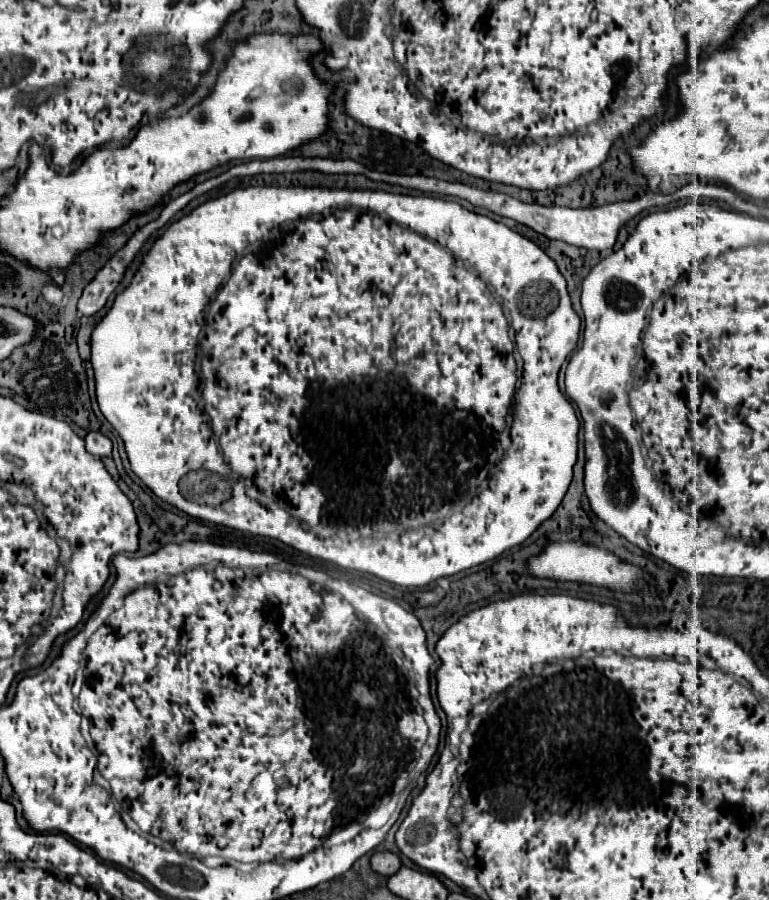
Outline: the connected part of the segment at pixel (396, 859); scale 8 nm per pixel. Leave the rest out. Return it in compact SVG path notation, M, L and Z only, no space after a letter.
M374 852L370 864L372 864L372 870L382 876L392 876L402 868L400 856L396 856L392 852Z

